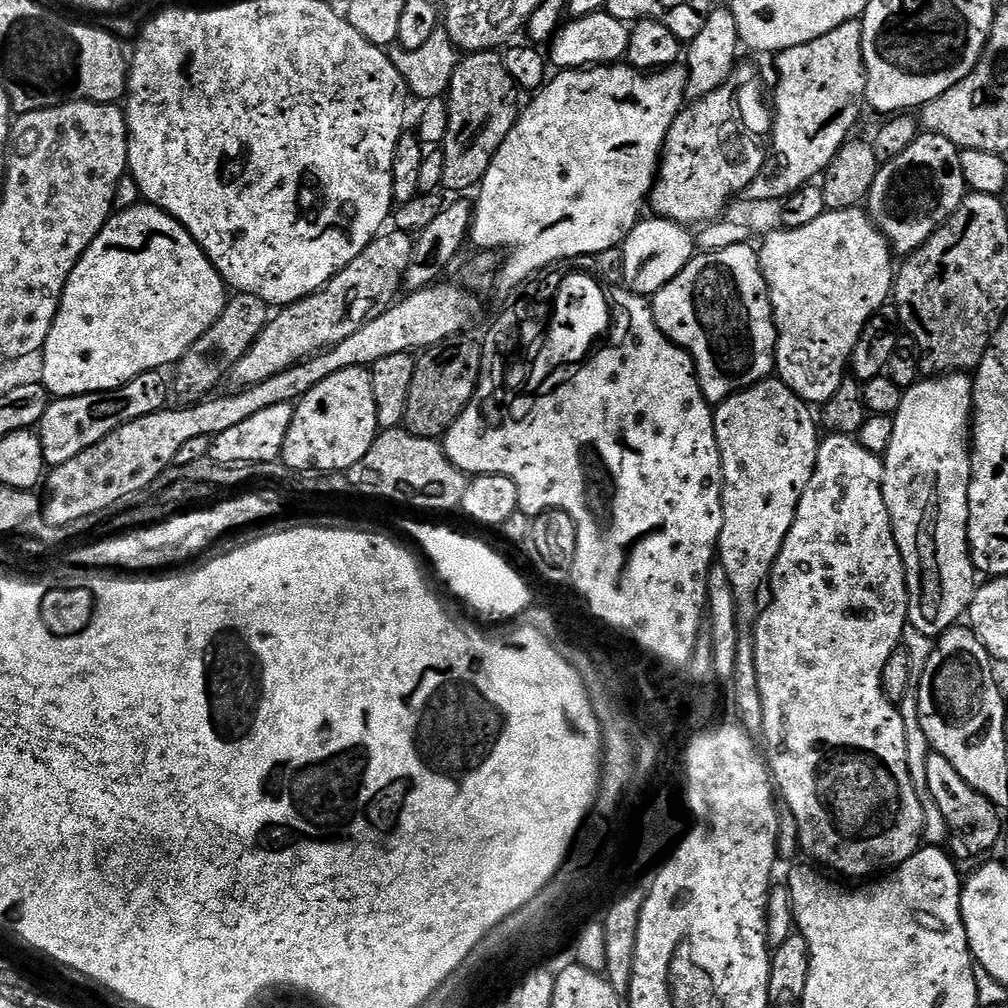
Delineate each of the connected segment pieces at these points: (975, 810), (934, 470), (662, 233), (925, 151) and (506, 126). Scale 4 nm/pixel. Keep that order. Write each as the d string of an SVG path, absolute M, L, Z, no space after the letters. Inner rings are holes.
M932 754L926 762L926 775L929 783L931 800L938 802L944 815L947 831L952 831L950 852L957 861L963 862L971 856L980 856L988 852L1000 840L1001 813L978 790L971 788L958 775L958 770L946 762L946 758Z
M940 374L935 378L921 379L914 387L907 389L901 398L901 405L892 416L894 438L890 438L888 451L882 456L884 501L908 579L908 624L931 638L939 638L945 630L961 623L978 587L978 573L972 564L972 554L968 551L972 381L973 377L968 374Z
M663 218L651 219L641 219L639 224L634 225L622 245L625 258L623 287L633 296L645 298L651 298L658 290L662 290L662 286L673 280L698 252L688 233L691 231L685 225Z
M924 132L917 136L914 146L910 146L905 153L881 163L880 172L874 178L874 186L866 201L866 211L879 232L887 238L888 247L893 253L900 255L901 252L901 257L906 258L911 252L917 252L949 220L954 210L958 210L966 195L960 153L961 149L954 147L946 138L933 132Z
M499 51L469 52L456 67L454 78L446 93L448 125L442 145L445 156L442 188L452 194L468 194L484 179L498 146L506 142L506 134L515 126L522 111L521 93L514 78L507 72L504 57Z

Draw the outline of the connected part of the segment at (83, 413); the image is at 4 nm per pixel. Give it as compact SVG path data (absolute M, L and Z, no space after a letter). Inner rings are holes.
M159 371L143 372L121 388L109 392L91 392L85 396L61 396L53 399L38 425L45 465L55 466L70 462L70 458L102 442L102 438L118 430L118 426L134 422L134 418L146 418L146 414L159 412L166 404L164 380L160 376L163 375Z

